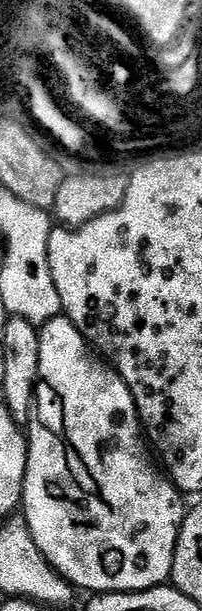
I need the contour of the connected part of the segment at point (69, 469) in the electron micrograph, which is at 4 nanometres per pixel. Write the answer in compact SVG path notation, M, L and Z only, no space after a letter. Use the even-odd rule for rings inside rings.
M60 315L48 321L39 329L39 342L41 367L32 425L26 430L27 474L21 506L29 531L44 556L52 565L62 567L63 576L76 590L92 589L92 594L102 595L156 589L171 575L175 544L185 516L184 494L157 467L139 420L135 396L119 372L88 345L71 320Z

